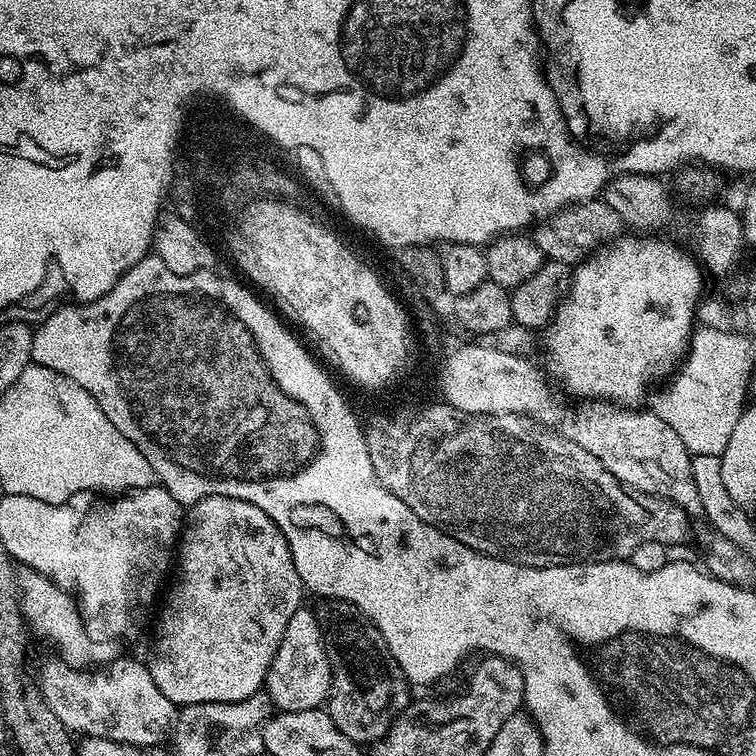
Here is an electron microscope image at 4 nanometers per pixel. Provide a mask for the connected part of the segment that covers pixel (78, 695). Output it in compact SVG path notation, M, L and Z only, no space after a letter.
M55 654L49 656L49 660L44 660L40 664L38 687L46 706L54 712L58 722L62 722L62 726L68 728L69 733L80 732L81 737L110 738L114 742L129 744L135 748L155 748L169 739L178 708L170 702L170 698L166 698L166 694L158 690L158 686L154 686L154 678L143 659L140 661L113 658L103 666L85 670L72 667Z

